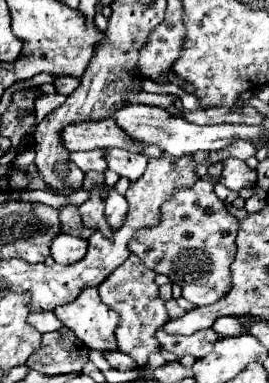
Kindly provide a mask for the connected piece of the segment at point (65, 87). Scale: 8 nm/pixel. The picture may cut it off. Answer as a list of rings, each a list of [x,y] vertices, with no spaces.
[[[57,77],[55,87],[57,87],[57,93],[69,95],[79,87],[79,79],[75,79],[75,77]]]

